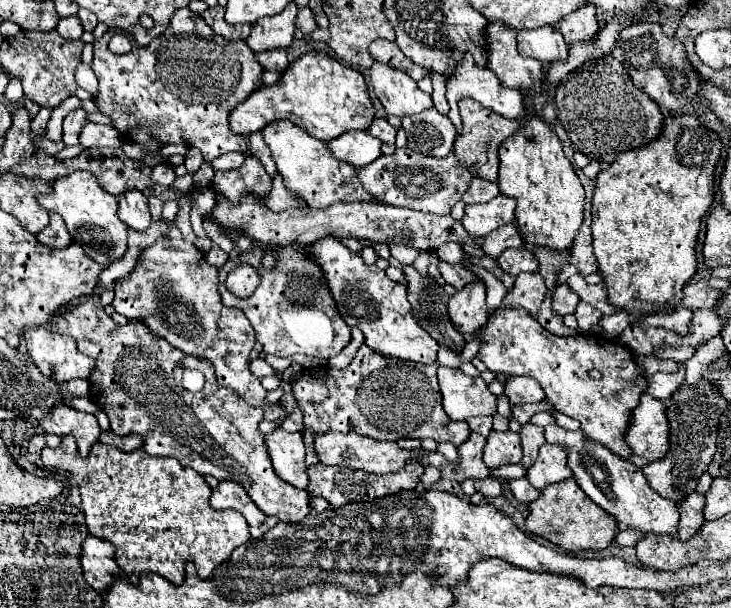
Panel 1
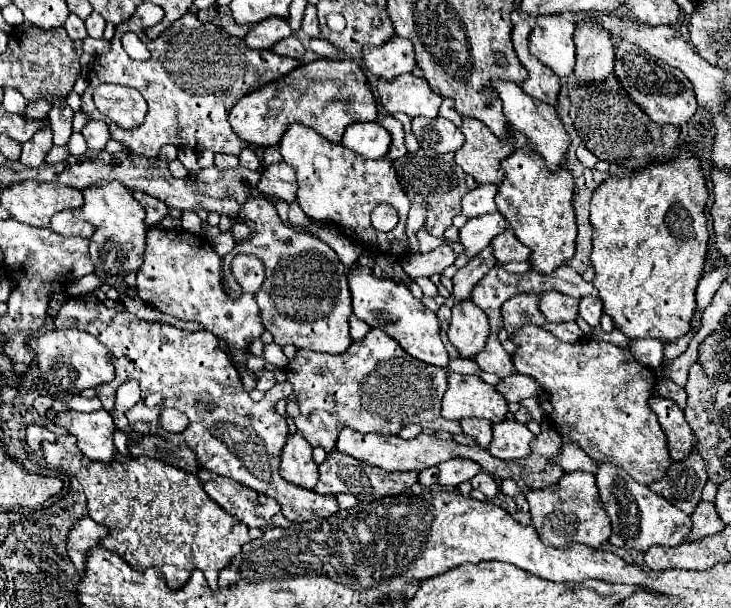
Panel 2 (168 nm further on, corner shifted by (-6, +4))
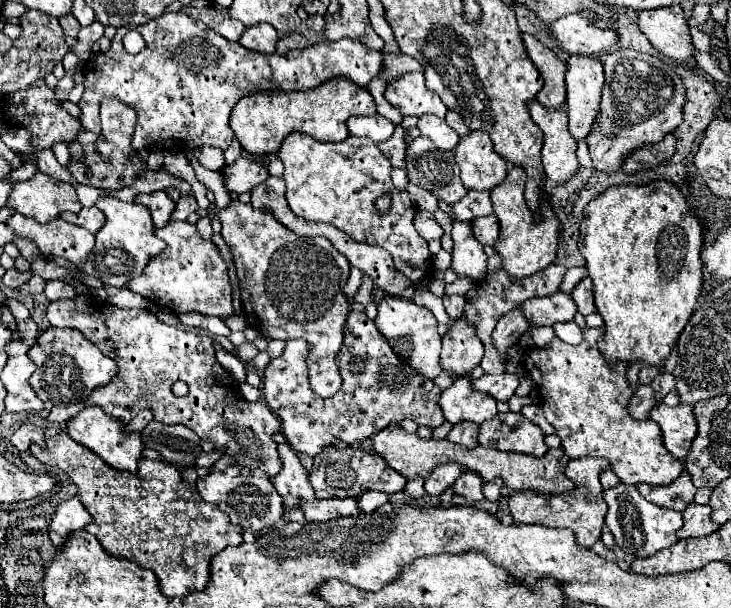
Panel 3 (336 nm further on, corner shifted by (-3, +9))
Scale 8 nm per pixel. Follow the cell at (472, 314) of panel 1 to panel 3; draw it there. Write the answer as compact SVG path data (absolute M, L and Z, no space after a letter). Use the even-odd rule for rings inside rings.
M464 319L452 321L448 335L442 339L440 367L452 373L454 379L466 377L474 367L480 365L482 355L484 347L480 345L472 325L468 325Z

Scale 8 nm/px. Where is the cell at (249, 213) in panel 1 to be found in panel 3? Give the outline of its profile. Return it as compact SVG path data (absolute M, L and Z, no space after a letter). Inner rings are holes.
M108 97L108 99L104 99L104 105L100 107L100 115L102 115L100 139L96 143L84 145L84 151L86 151L84 161L82 163L72 161L68 171L80 185L116 191L116 189L122 189L124 185L134 183L138 177L138 171L144 165L144 161L138 159L138 153L130 149L130 137L132 137L134 125L136 125L136 113L132 113L132 109L126 109L126 105L122 101Z

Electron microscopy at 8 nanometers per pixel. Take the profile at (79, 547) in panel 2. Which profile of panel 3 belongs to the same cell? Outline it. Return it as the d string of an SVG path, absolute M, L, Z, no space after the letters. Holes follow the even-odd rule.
M78 497L62 501L52 513L52 521L48 527L48 535L56 547L64 543L64 537L76 529L84 529L90 523L90 515Z

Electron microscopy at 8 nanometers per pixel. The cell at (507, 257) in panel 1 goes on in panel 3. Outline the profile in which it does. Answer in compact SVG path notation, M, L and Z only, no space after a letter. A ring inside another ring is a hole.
M496 215L478 217L478 219L472 221L470 225L472 225L472 235L474 235L482 245L494 245L496 237L500 235L500 225L498 225L498 221L496 221Z

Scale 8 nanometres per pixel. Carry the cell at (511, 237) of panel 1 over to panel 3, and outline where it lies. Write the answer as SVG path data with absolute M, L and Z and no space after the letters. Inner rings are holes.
M446 295L444 299L444 307L446 307L446 313L450 317L450 321L456 321L462 317L462 311L464 311L464 295Z

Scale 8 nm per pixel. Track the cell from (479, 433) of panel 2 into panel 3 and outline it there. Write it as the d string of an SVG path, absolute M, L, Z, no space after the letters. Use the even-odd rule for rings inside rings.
M462 421L460 425L452 427L452 431L446 435L446 439L452 441L452 443L458 443L458 445L464 445L464 447L472 449L472 447L478 445L478 441L476 441L478 429L480 429L480 425L472 425L470 421Z

